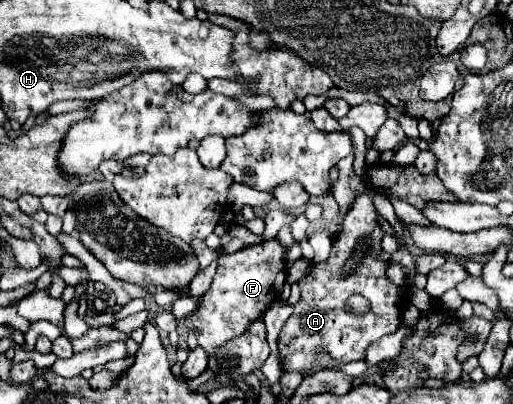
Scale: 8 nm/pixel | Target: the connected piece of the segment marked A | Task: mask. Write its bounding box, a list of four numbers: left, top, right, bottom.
[279,192,407,374]

